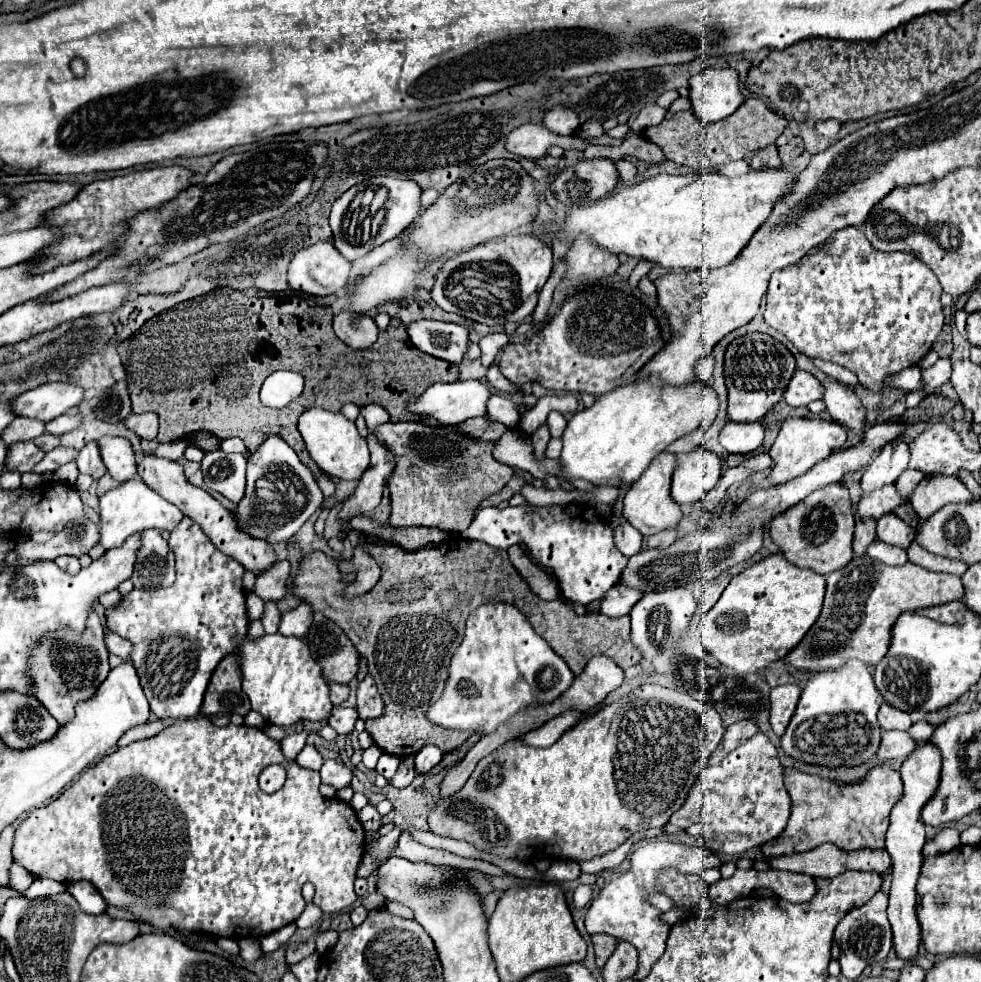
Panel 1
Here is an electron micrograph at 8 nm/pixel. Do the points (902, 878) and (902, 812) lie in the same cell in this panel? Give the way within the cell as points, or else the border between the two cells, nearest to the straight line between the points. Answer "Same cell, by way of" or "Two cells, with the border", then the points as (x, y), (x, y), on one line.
Same cell, by way of (907, 874)

